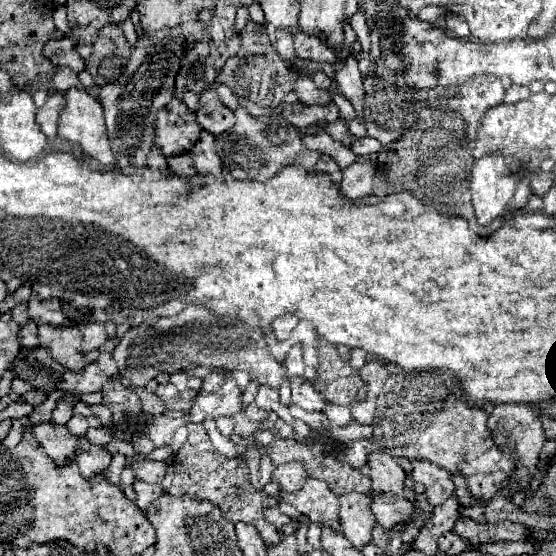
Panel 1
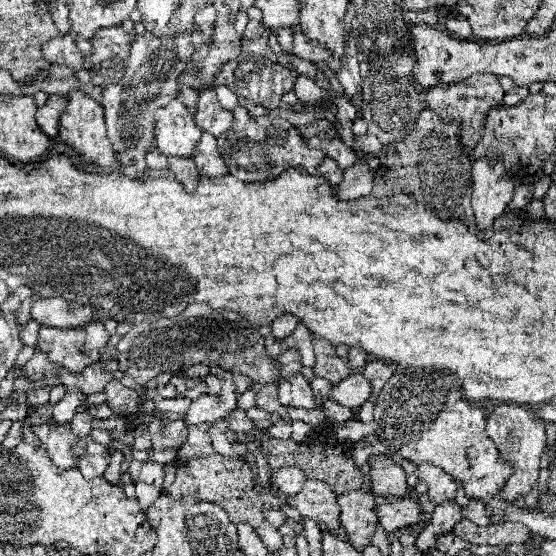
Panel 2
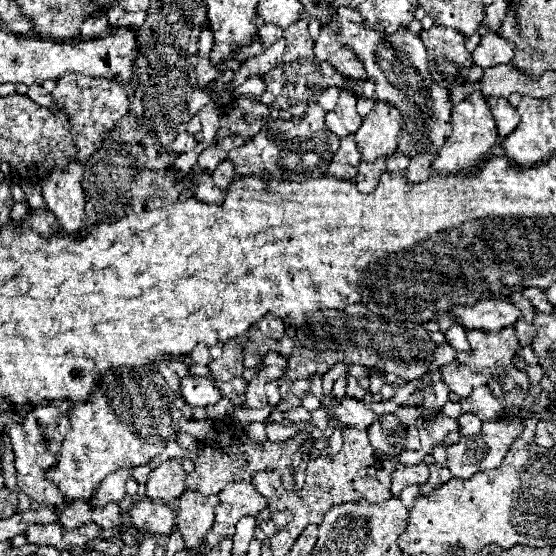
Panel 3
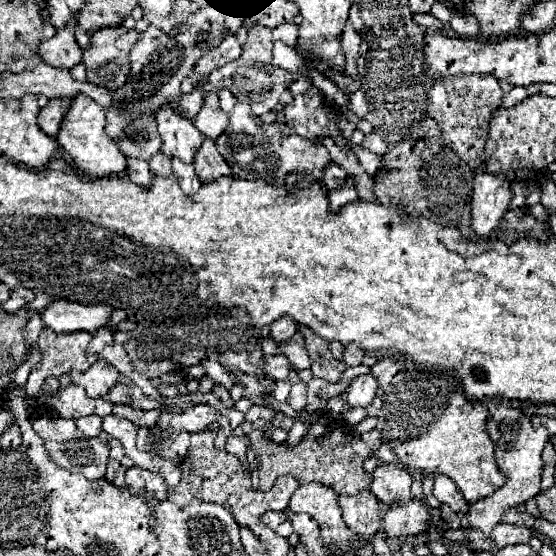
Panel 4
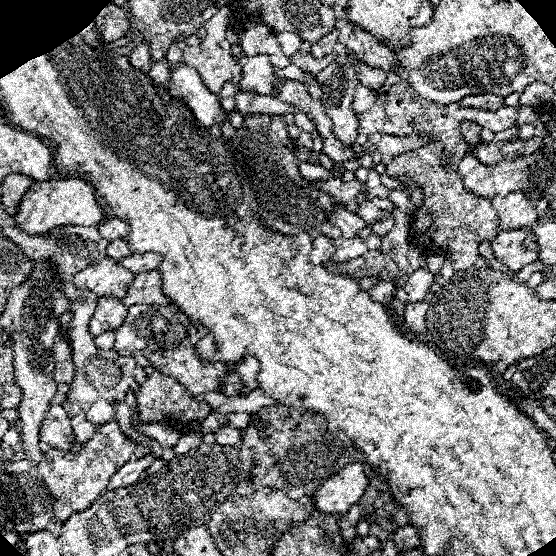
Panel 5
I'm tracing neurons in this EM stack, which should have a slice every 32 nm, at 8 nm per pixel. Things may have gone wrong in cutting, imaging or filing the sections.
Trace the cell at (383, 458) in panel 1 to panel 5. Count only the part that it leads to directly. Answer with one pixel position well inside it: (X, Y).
(515, 248)

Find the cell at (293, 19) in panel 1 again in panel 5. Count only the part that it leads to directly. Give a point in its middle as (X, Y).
(56, 430)

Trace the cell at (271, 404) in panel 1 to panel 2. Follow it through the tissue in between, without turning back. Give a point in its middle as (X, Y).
(267, 395)

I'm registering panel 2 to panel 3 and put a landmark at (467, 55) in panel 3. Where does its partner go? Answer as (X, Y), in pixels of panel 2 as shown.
(88, 55)

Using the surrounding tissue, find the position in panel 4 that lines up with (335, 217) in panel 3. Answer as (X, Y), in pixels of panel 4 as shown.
(220, 217)

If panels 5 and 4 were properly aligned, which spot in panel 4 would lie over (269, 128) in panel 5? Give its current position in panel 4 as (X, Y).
(151, 359)

